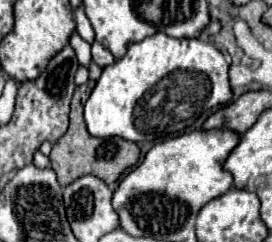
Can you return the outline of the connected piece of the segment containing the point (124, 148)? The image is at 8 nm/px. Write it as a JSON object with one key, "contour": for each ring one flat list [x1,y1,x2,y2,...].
{"contour":[[88,80,86,84,76,88,74,98,72,98,72,110,70,110,70,128,52,148,50,162,52,162,52,170,58,176,60,186,68,186,72,180,76,180,84,174,92,174,92,176,104,180,106,184,114,184,120,178,120,174,126,168,132,168,140,158,140,148,134,142,128,142,124,138,94,138,86,130,84,104,86,104,94,84,96,84,94,80]]}

